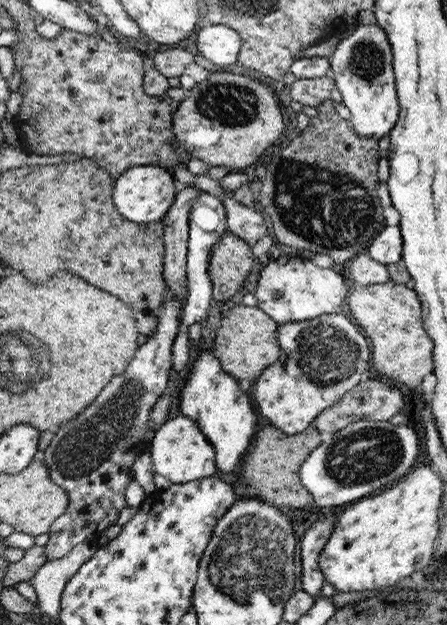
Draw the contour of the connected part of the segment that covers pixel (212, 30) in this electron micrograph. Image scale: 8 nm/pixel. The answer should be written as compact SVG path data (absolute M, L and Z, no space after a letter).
M205 25L197 34L197 48L214 65L233 66L242 49L242 36L225 25Z

